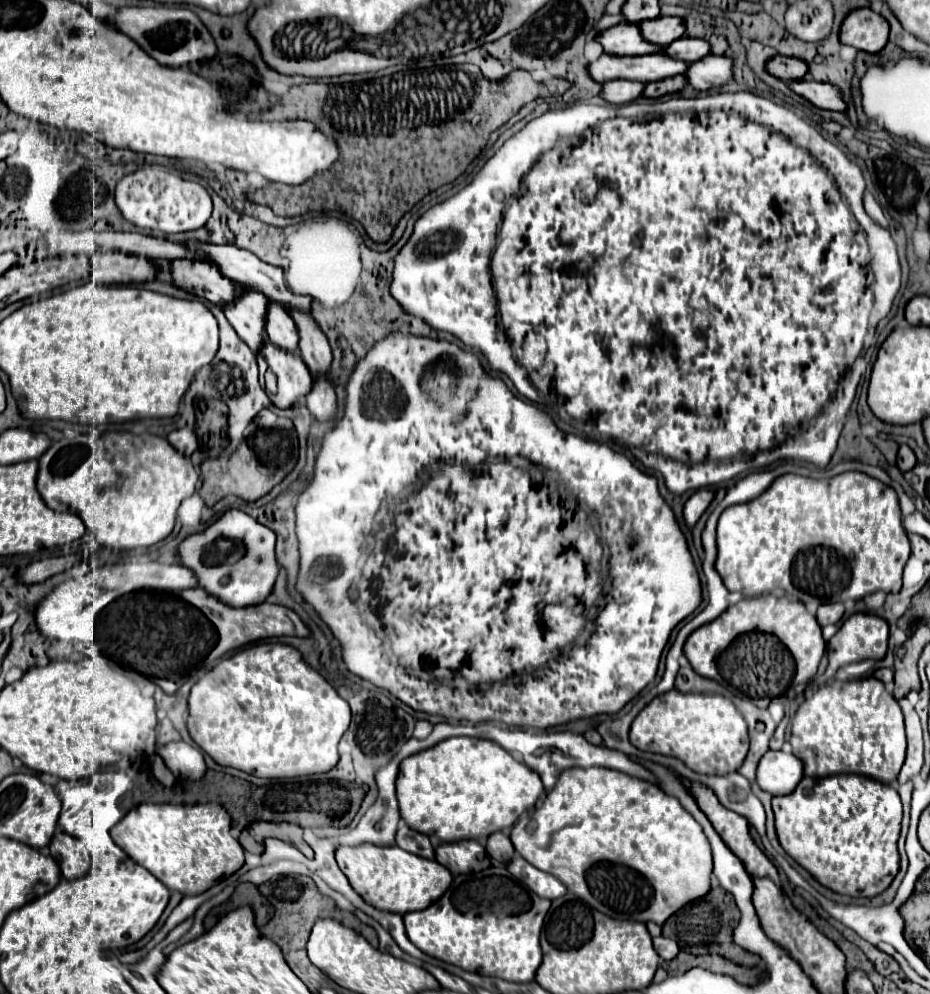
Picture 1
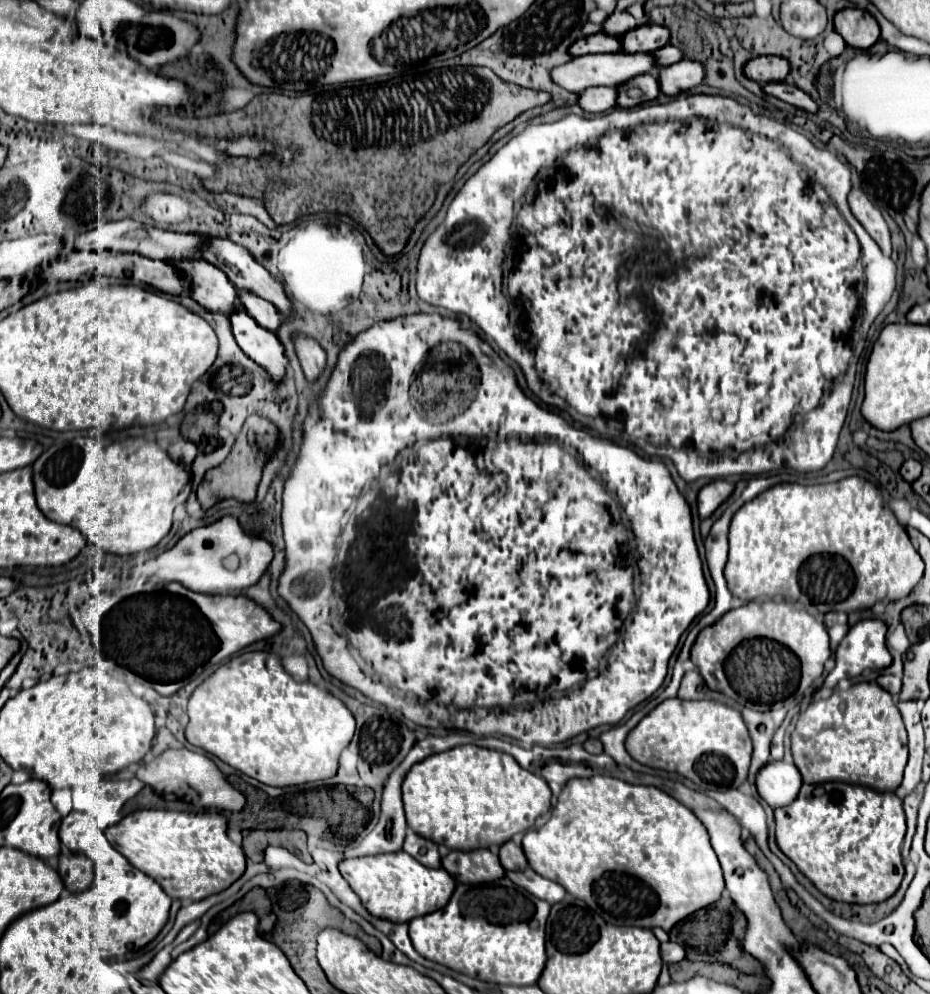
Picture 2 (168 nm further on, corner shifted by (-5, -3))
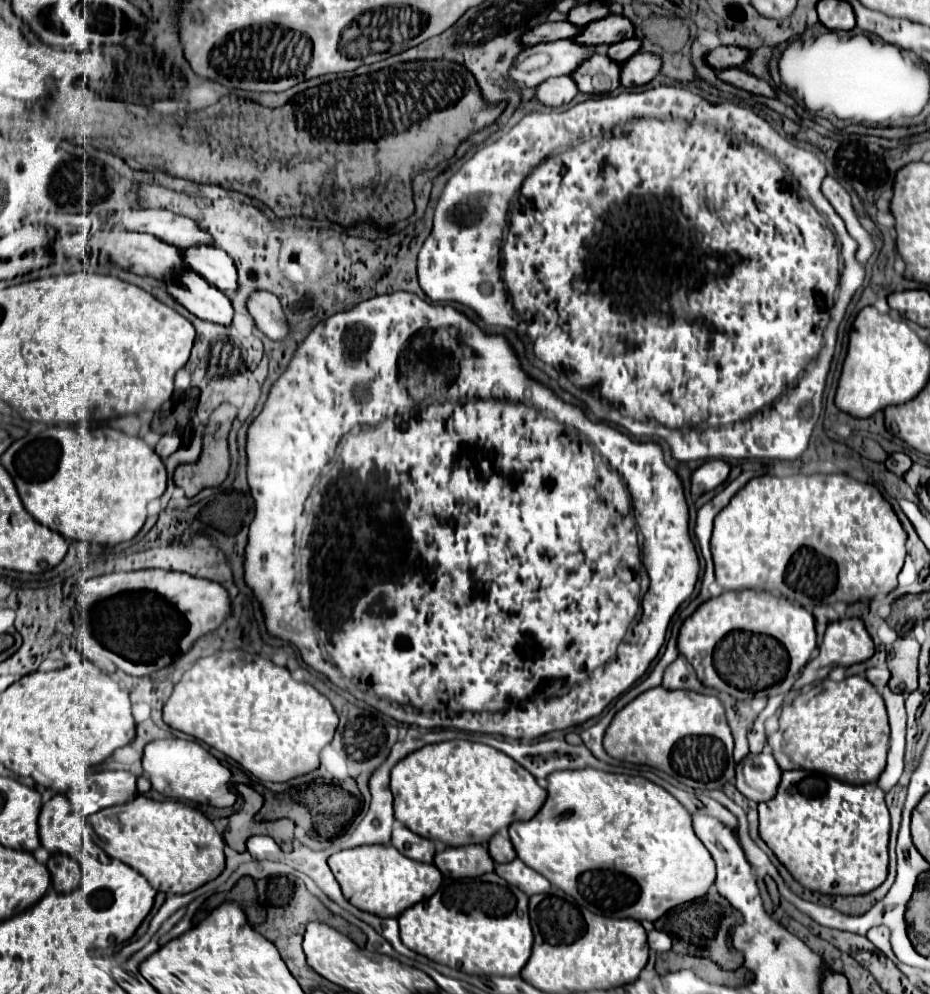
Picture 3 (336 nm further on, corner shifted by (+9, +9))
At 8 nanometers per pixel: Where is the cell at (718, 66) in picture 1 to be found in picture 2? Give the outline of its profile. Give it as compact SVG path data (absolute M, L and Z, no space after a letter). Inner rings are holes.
M679 61L679 63L673 63L669 67L663 67L657 75L659 79L659 91L663 95L669 95L669 97L675 97L695 85L701 85L703 83L703 77L705 77L705 69L701 63L697 61Z

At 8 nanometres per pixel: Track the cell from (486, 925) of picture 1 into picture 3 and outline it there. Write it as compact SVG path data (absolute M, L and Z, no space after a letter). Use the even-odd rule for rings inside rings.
M483 877L467 879L445 879L437 893L409 909L405 909L397 921L401 929L401 941L419 955L435 963L443 963L463 973L471 975L519 975L525 967L533 947L533 931L527 913L529 897L513 887L503 883L483 881Z

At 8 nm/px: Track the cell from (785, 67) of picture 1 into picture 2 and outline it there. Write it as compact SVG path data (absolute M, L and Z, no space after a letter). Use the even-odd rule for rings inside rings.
M751 57L743 73L747 79L757 83L769 83L769 81L783 81L789 73L789 65L781 57Z

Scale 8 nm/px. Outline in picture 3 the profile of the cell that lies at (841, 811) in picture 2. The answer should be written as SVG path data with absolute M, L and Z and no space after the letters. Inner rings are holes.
M785 771L773 799L759 803L759 835L807 889L827 895L863 895L877 889L887 877L889 811L885 793L875 783L849 785L835 777L813 771Z

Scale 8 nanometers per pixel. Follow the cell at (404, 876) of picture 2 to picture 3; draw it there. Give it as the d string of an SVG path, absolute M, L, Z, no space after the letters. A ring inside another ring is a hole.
M363 845L333 853L329 857L329 867L349 903L381 917L399 917L411 905L429 899L443 881L435 865L413 861L401 855L393 845Z

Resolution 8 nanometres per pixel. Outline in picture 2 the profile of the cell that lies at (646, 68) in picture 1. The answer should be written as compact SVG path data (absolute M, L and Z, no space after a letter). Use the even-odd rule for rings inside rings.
M607 53L607 55L581 55L571 59L571 63L563 63L555 69L551 69L551 79L553 83L557 83L559 87L571 91L571 93L581 93L589 87L617 87L619 83L625 83L627 79L647 73L647 71L659 71L659 67L655 65L653 57L649 53Z

